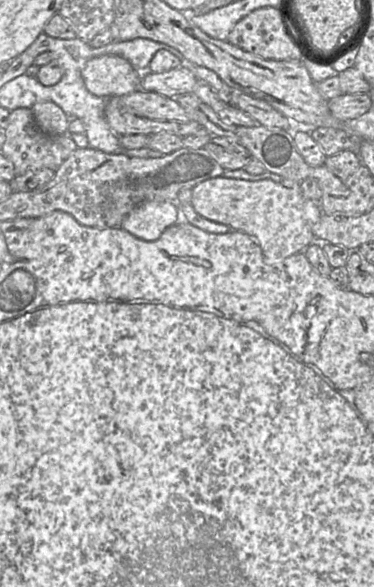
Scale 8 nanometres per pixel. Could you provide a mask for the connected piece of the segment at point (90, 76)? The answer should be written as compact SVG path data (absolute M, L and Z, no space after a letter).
M117 55L92 58L81 71L86 89L98 97L124 96L140 89L142 73Z

